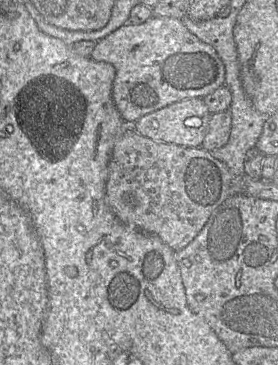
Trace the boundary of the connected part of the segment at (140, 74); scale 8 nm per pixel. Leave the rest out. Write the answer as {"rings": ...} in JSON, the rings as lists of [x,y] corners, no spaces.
{"rings":[[[153,16],[142,24],[126,23],[99,40],[90,58],[114,66],[116,74],[112,98],[126,125],[133,125],[141,117],[175,102],[187,98],[204,98],[225,86],[225,67],[216,51],[198,39],[176,18]]]}

